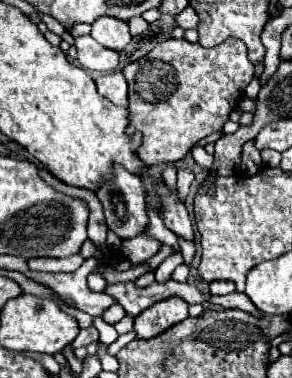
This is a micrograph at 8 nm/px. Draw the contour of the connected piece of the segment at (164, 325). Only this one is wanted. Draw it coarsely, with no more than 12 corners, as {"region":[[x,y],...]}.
{"region":[[182,297],[162,299],[134,319],[150,339],[188,317]]}

